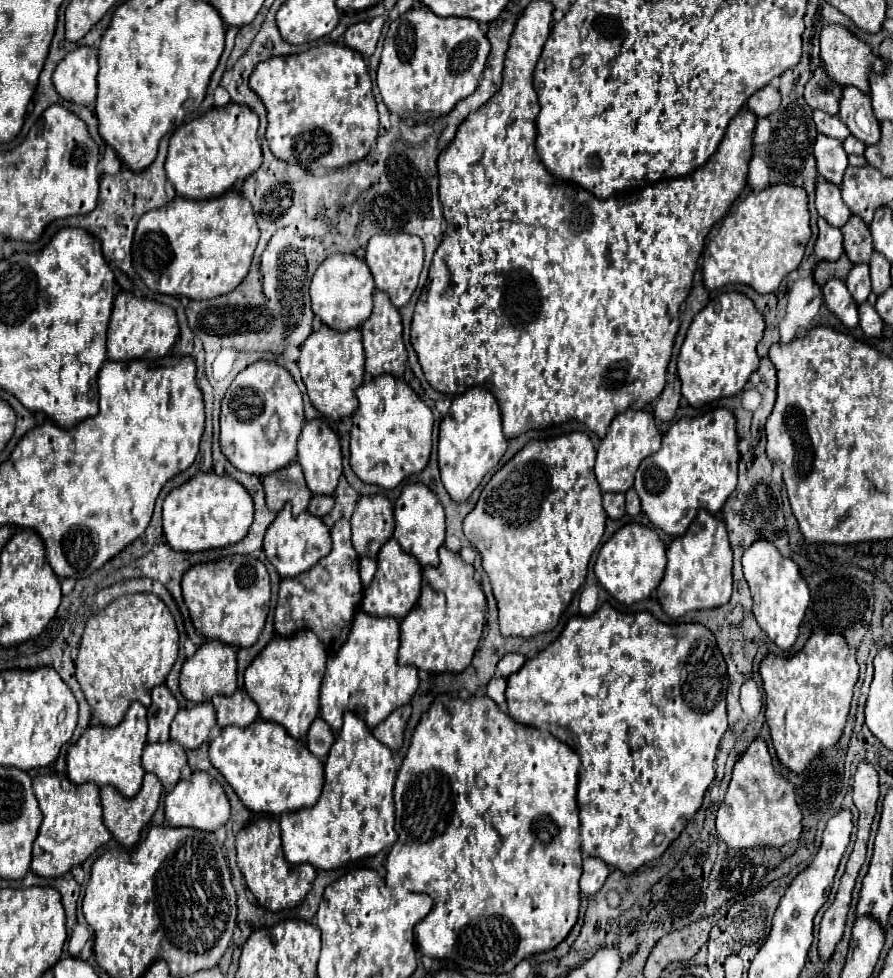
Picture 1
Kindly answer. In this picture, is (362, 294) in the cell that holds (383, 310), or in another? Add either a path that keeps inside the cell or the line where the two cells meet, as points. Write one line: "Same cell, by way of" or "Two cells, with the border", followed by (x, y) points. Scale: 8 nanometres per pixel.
Two cells, with the border (359, 328), (372, 315), (373, 295), (375, 289)

